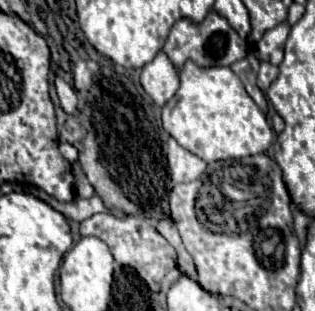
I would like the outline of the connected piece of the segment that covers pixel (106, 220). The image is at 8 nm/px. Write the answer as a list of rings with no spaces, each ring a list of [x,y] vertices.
[[[100,212],[94,214],[80,224],[80,234],[82,236],[96,236],[104,240],[110,250],[114,260],[120,266],[130,266],[138,272],[138,276],[148,284],[152,292],[160,292],[160,284],[166,276],[168,270],[176,268],[176,250],[166,242],[166,238],[146,220],[140,220],[136,216],[114,216],[110,212]]]

